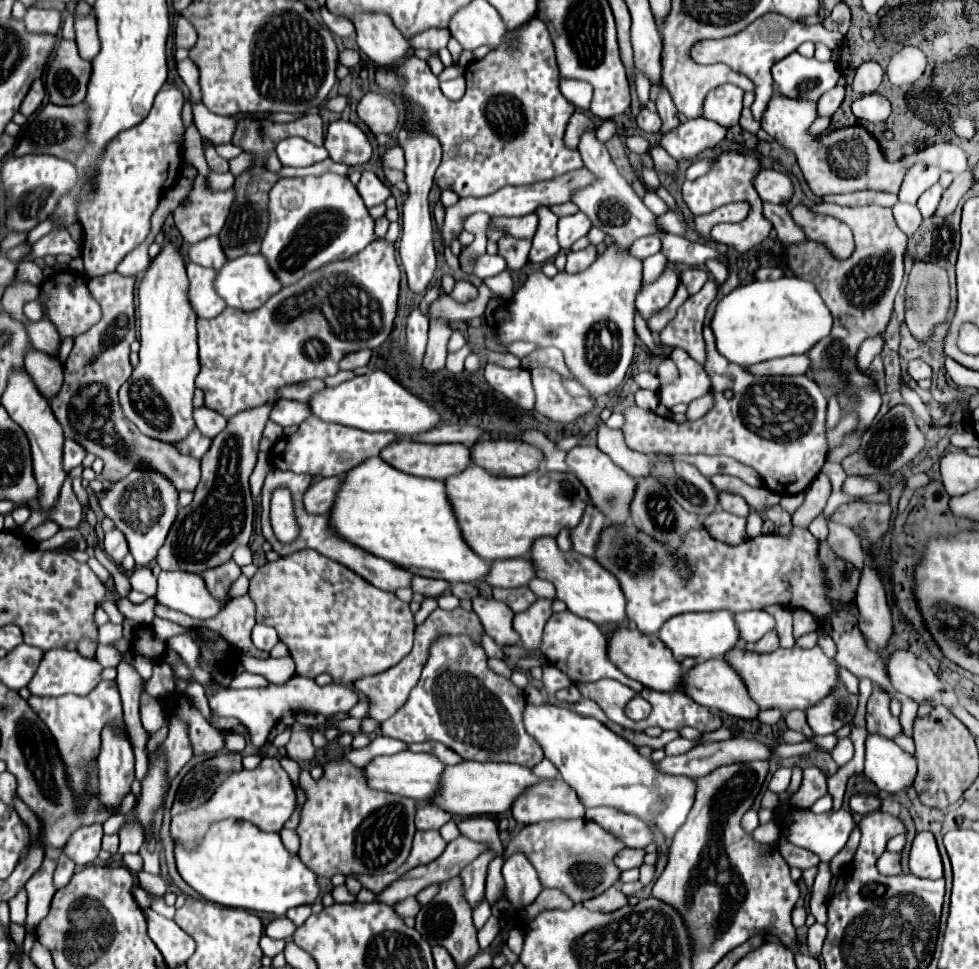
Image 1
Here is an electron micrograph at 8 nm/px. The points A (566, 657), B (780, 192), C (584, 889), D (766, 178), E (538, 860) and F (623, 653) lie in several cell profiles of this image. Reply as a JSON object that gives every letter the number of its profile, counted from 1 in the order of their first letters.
{"A":1,"B":2,"C":3,"D":2,"E":3,"F":4}

